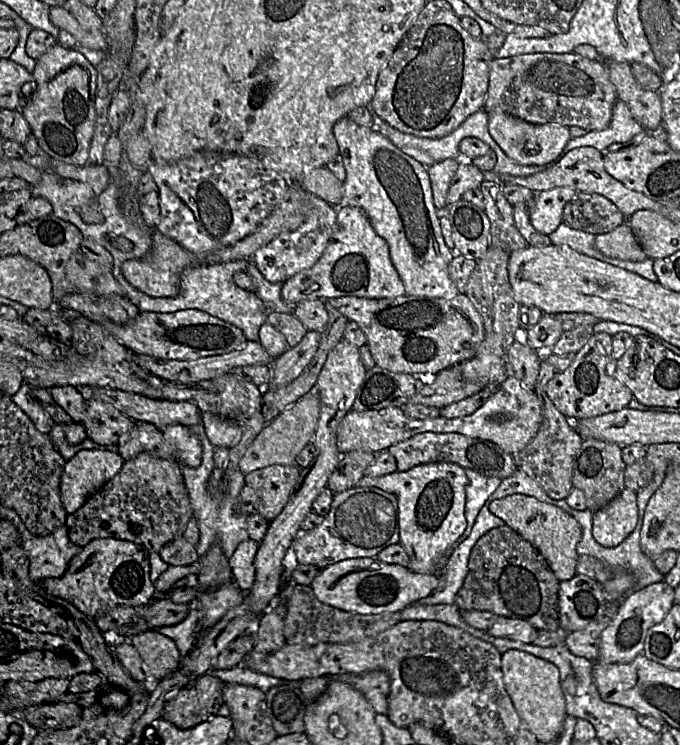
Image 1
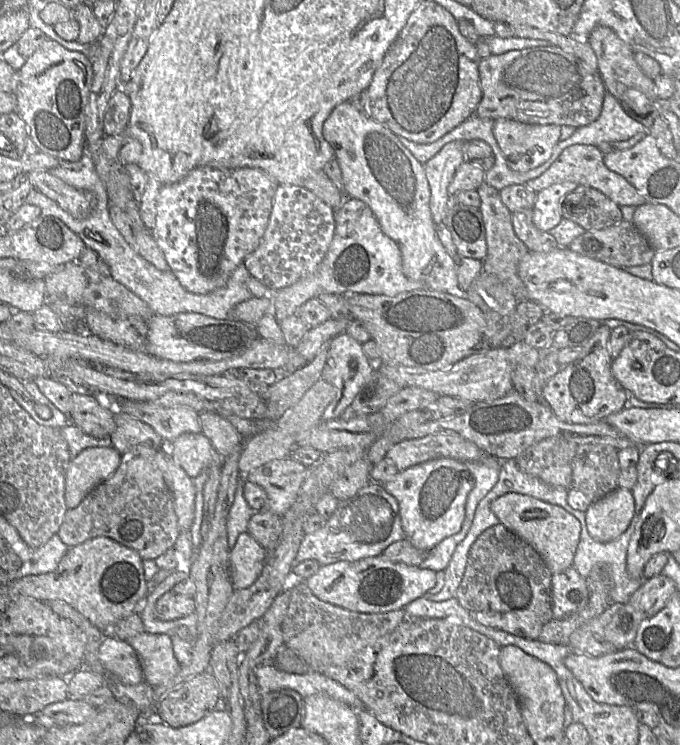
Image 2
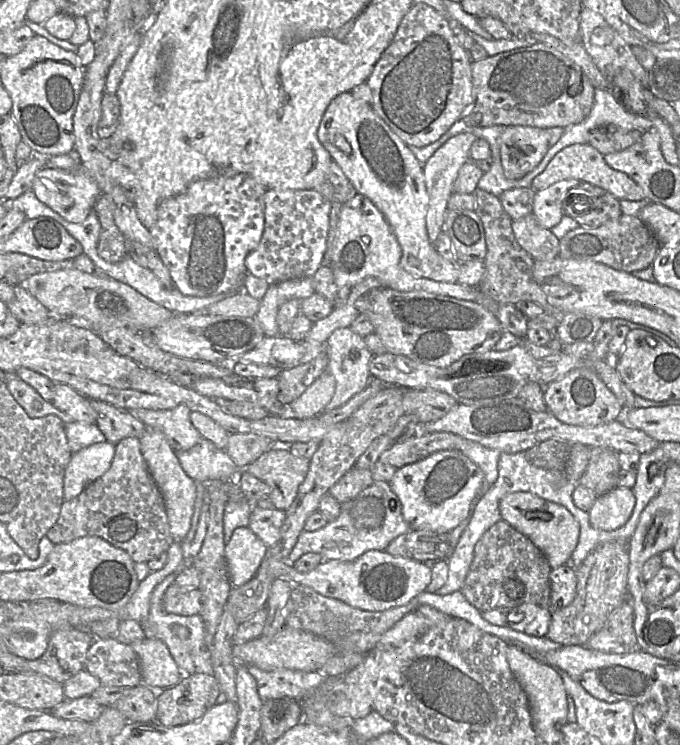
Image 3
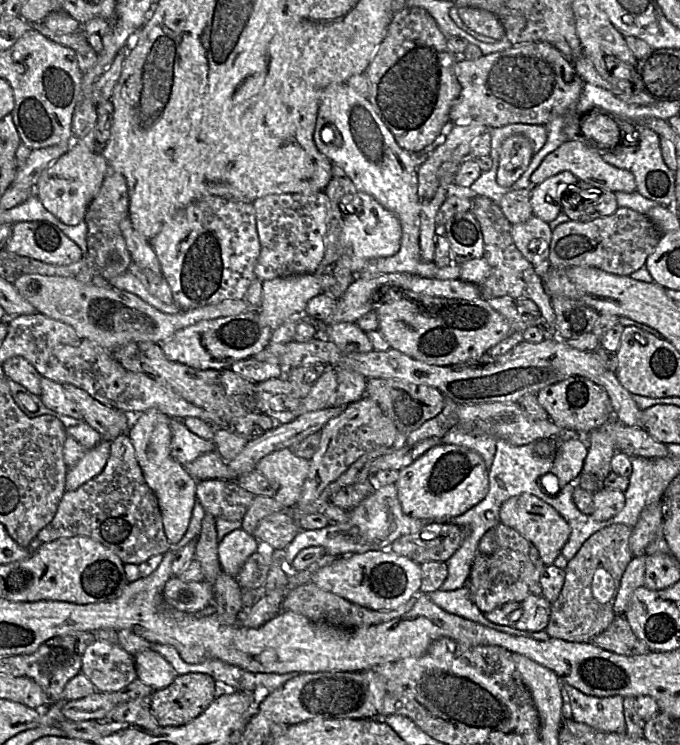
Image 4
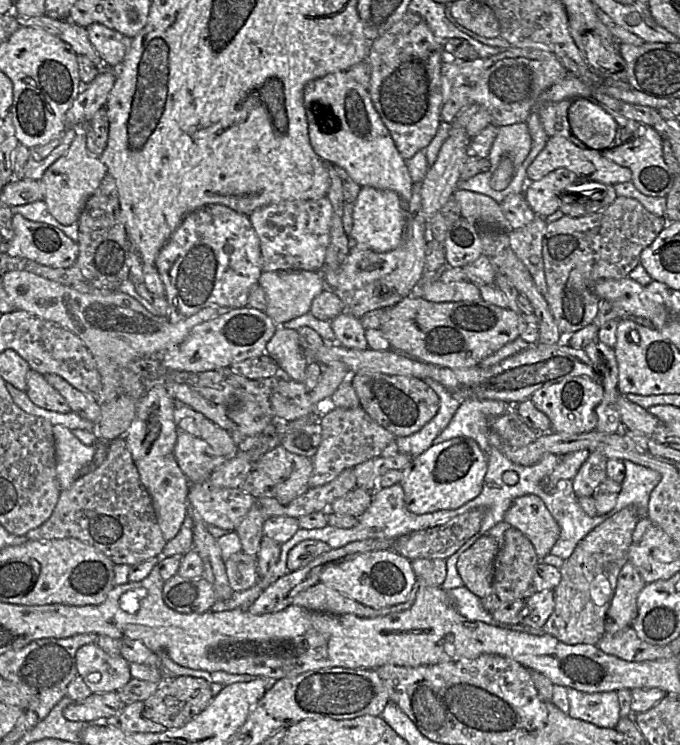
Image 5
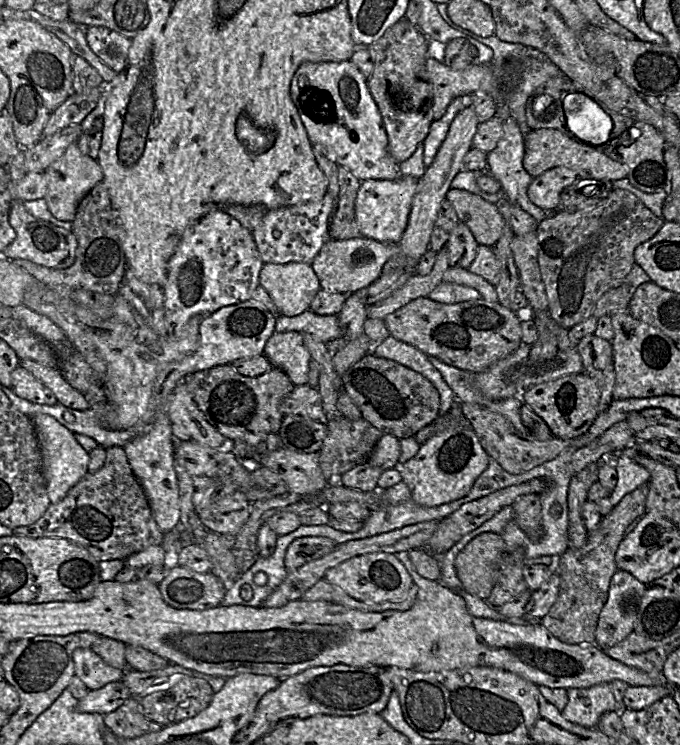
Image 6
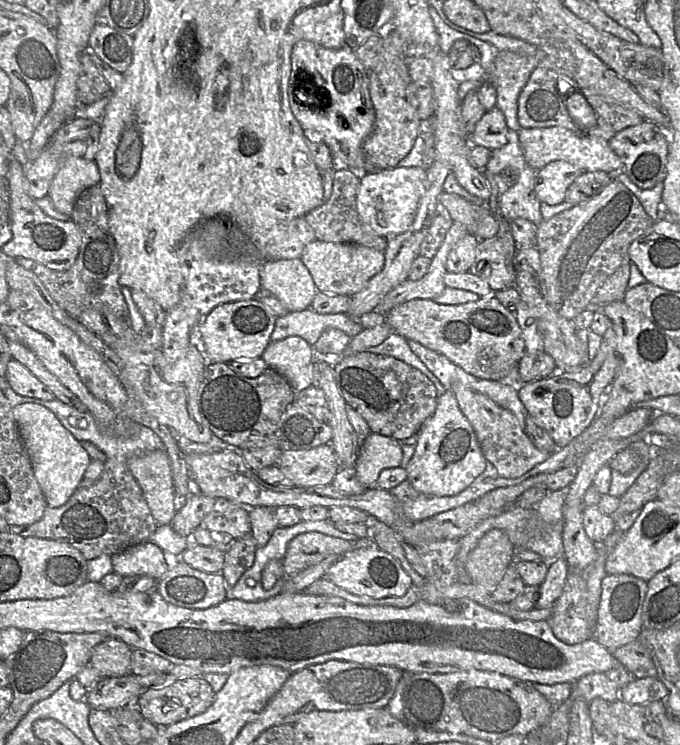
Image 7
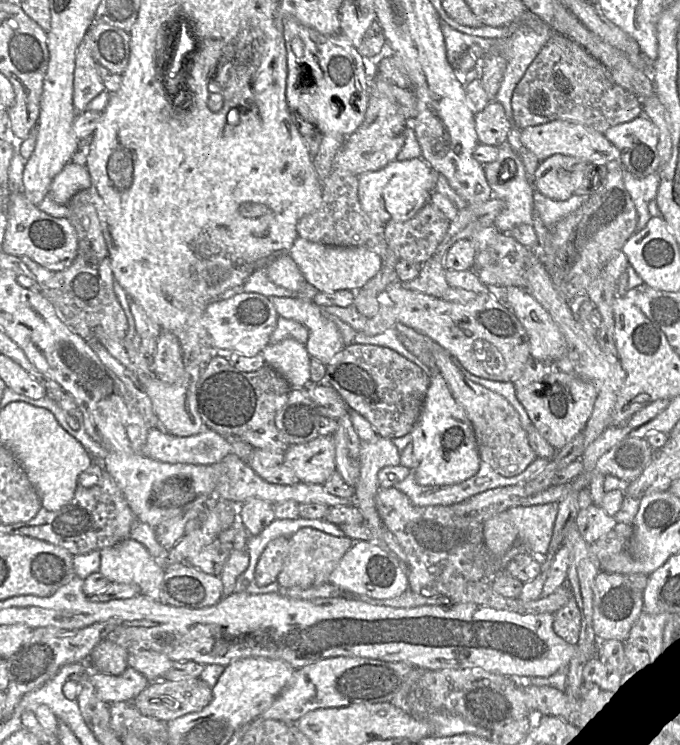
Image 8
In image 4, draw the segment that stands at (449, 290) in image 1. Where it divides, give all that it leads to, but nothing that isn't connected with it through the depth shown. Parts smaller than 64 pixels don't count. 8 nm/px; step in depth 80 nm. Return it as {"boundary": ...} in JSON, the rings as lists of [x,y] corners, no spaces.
{"boundary":[[[348,83],[328,86],[321,97],[313,139],[317,149],[333,165],[338,165],[345,171],[359,192],[371,195],[384,208],[395,214],[402,227],[400,250],[393,256],[368,260],[355,274],[355,278],[373,278],[388,273],[409,273],[440,280],[460,278],[458,264],[438,267],[433,261],[422,260],[419,245],[418,168],[414,162],[414,154],[398,145],[367,98]]]}

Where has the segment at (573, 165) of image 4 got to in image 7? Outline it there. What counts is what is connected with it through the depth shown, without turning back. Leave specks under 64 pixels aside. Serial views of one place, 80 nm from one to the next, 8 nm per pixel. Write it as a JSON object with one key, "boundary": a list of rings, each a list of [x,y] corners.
{"boundary":[[[553,126],[546,128],[526,128],[518,132],[519,143],[528,165],[539,170],[552,161],[566,161],[580,171],[604,171],[616,174],[622,170],[622,161],[611,149],[608,141],[599,136],[585,136],[569,129]]]}

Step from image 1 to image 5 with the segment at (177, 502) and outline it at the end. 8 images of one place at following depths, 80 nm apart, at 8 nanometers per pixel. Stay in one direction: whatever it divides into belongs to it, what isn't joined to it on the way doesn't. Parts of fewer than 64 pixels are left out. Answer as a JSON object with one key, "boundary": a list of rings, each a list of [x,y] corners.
{"boundary":[[[124,437],[108,443],[104,462],[61,491],[49,519],[30,530],[26,537],[38,541],[74,538],[99,550],[115,564],[130,566],[161,556],[167,542],[159,527],[152,498],[140,480]]]}

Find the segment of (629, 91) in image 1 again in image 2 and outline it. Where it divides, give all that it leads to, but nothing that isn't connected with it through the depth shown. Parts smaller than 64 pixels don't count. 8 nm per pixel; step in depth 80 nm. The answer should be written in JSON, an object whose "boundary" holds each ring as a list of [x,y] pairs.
{"boundary":[[[607,26],[595,27],[587,37],[586,41],[595,53],[598,73],[607,92],[617,101],[621,101],[625,107],[624,111],[627,114],[629,114],[629,109],[627,103],[624,101],[624,92],[627,90],[637,90],[641,97],[645,97],[651,102],[658,101],[653,80],[643,73],[634,59],[634,53],[611,28]]]}

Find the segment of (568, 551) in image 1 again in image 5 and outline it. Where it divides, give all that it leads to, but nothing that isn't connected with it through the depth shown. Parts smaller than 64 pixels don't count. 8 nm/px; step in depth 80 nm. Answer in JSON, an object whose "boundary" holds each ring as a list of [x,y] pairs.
{"boundary":[[[536,495],[515,499],[504,515],[504,522],[530,540],[540,561],[550,554],[560,537],[557,521]]]}

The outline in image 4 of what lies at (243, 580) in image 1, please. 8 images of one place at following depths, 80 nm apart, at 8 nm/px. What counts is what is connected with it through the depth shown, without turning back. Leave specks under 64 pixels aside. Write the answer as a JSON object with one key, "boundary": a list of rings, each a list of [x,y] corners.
{"boundary":[[[242,528],[228,533],[218,544],[219,560],[223,572],[236,577],[246,560],[262,549],[261,543]]]}

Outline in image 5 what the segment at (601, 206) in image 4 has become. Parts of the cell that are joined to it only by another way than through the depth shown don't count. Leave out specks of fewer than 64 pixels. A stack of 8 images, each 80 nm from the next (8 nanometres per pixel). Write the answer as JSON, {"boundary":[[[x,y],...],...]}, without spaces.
{"boundary":[[[578,180],[560,194],[560,207],[565,215],[578,218],[608,207],[615,199],[614,186]]]}

